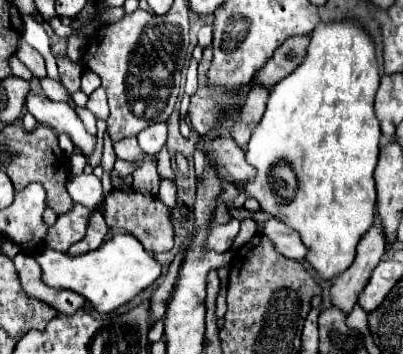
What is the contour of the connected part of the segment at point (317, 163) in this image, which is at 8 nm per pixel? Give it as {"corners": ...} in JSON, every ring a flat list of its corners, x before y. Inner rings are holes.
{"corners":[[352,20,336,24,320,22,312,32,306,60,302,60,300,68,270,90,266,112,252,132,246,148,246,162,256,170,254,180,234,184,236,192,258,200,264,212,300,234,302,244,308,248,306,260,322,280,332,280,350,268,356,258,360,238,376,220,374,168,378,162,380,122,374,114,374,94,378,90,378,82,380,74,374,42,364,28],[282,166,290,166,294,170,294,182,284,180,288,170]]}

